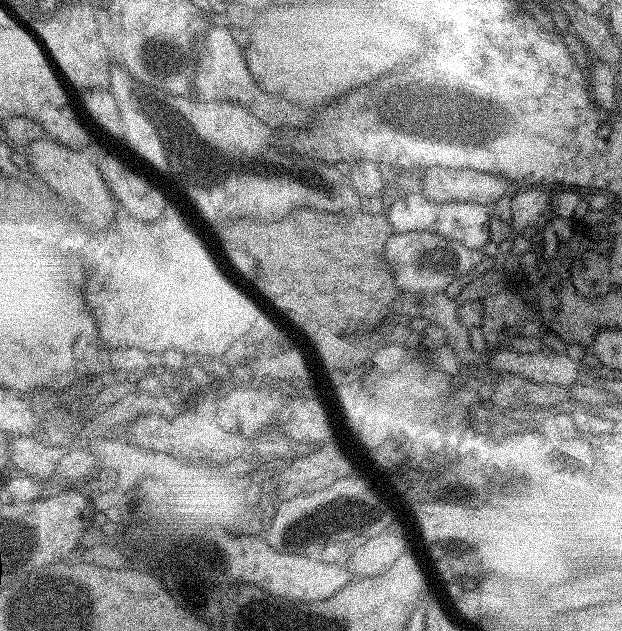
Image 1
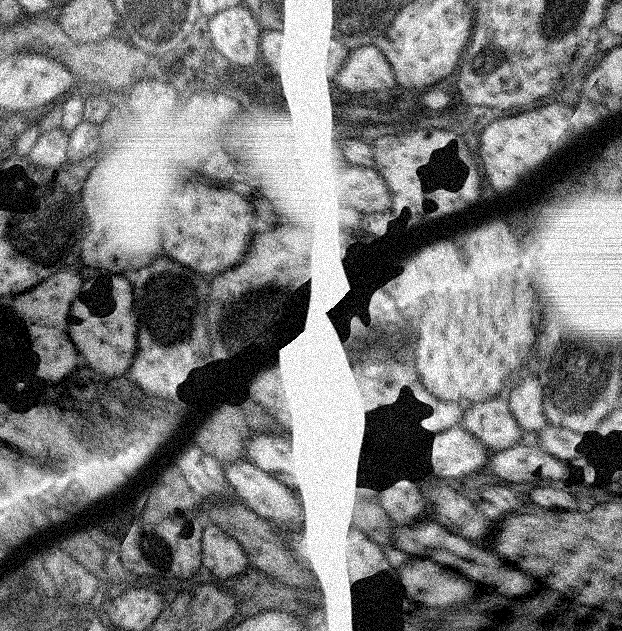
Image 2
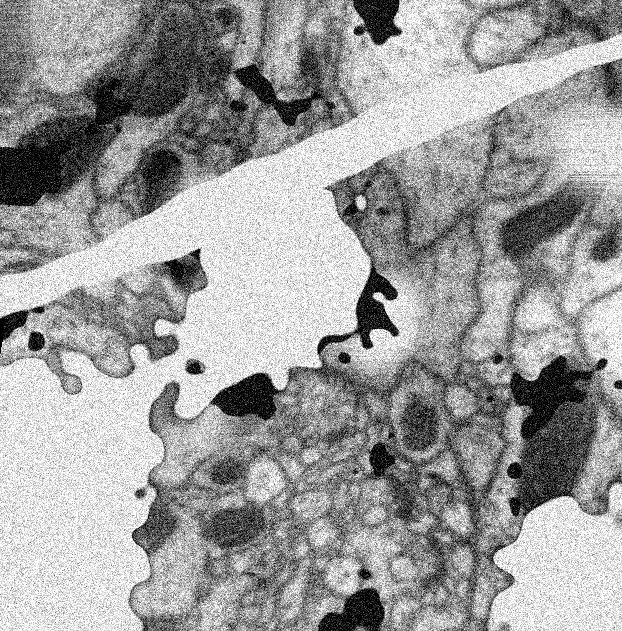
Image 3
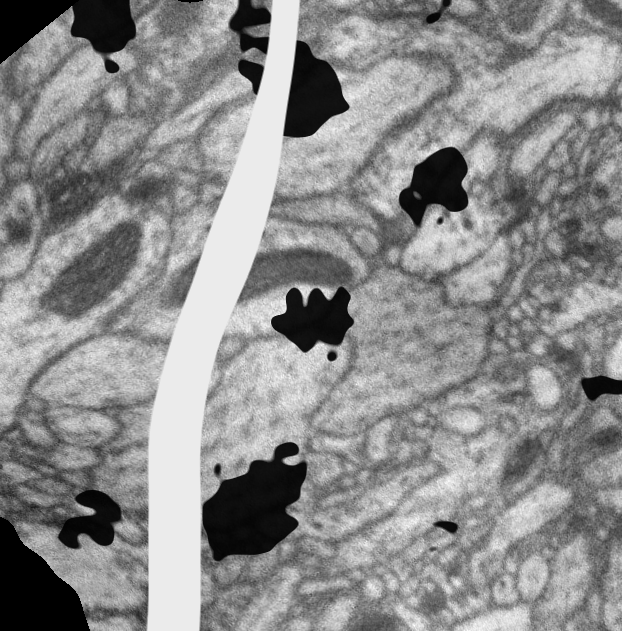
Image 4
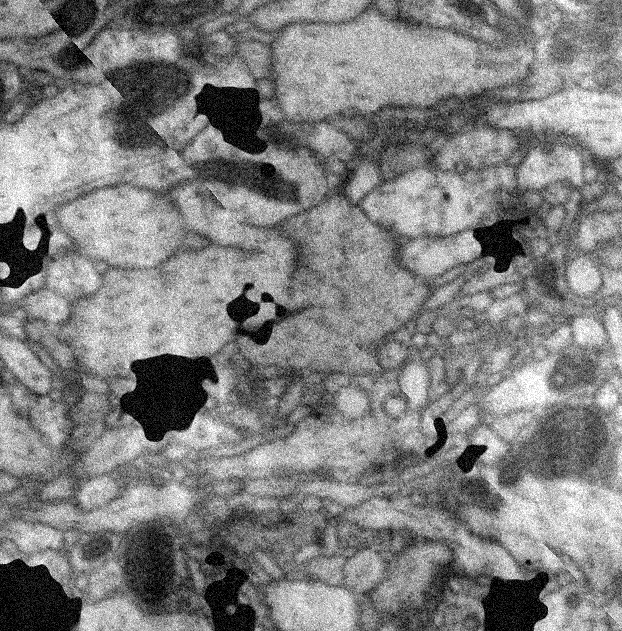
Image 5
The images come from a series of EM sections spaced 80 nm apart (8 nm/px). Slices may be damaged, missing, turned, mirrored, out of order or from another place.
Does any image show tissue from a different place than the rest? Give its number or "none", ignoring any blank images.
2

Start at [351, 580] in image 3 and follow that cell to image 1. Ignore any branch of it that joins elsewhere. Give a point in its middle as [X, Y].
[615, 349]

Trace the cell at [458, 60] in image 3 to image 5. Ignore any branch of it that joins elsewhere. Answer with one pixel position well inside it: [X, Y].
[153, 324]

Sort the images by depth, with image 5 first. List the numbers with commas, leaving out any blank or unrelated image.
5, 4, 1, 3

